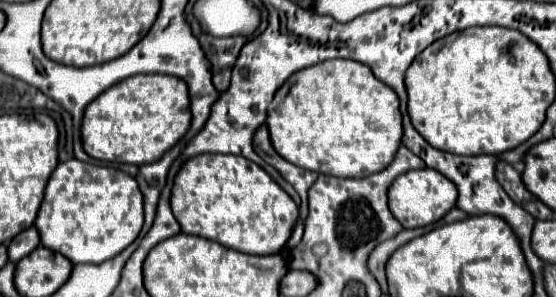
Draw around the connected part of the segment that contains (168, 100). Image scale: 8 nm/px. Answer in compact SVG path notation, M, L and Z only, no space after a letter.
M133 75L101 93L83 117L83 149L93 159L145 165L159 161L191 127L189 87L183 79L167 75Z

